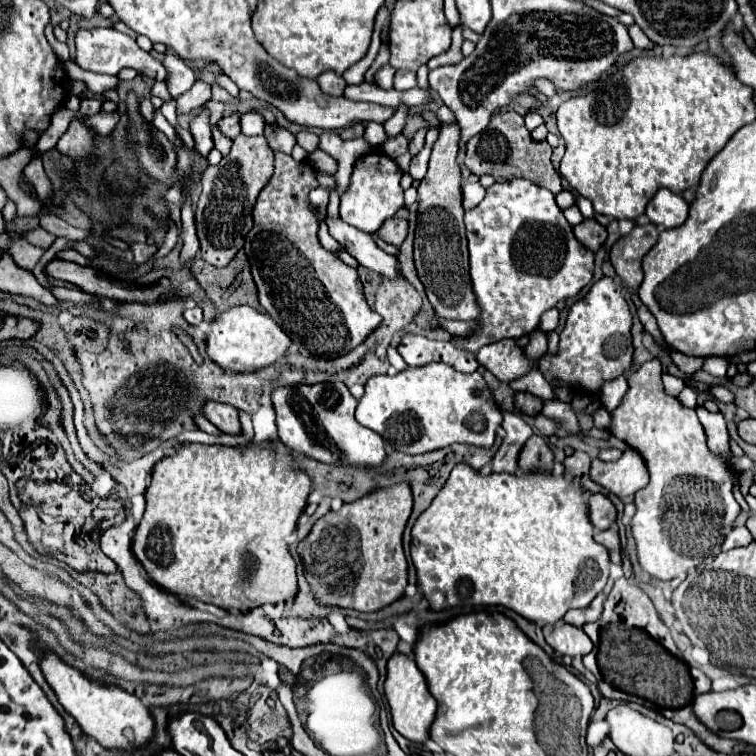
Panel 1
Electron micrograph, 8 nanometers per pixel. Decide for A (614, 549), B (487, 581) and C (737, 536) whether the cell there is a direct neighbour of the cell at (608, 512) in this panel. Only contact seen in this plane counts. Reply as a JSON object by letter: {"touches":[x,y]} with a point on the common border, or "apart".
{"A":{"touches":[606,528]},"B":{"touches":[588,515]},"C":"apart"}

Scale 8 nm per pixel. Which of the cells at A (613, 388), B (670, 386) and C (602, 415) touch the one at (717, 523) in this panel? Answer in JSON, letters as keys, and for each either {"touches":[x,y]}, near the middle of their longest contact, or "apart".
{"A":{"touches":[624,395]},"B":{"touches":[663,387]},"C":{"touches":[611,422]}}

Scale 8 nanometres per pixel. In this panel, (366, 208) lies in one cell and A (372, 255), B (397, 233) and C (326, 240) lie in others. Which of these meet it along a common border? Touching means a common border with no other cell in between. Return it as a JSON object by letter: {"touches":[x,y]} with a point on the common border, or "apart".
{"A":{"touches":[353,226]},"B":{"touches":[383,222]},"C":"apart"}

